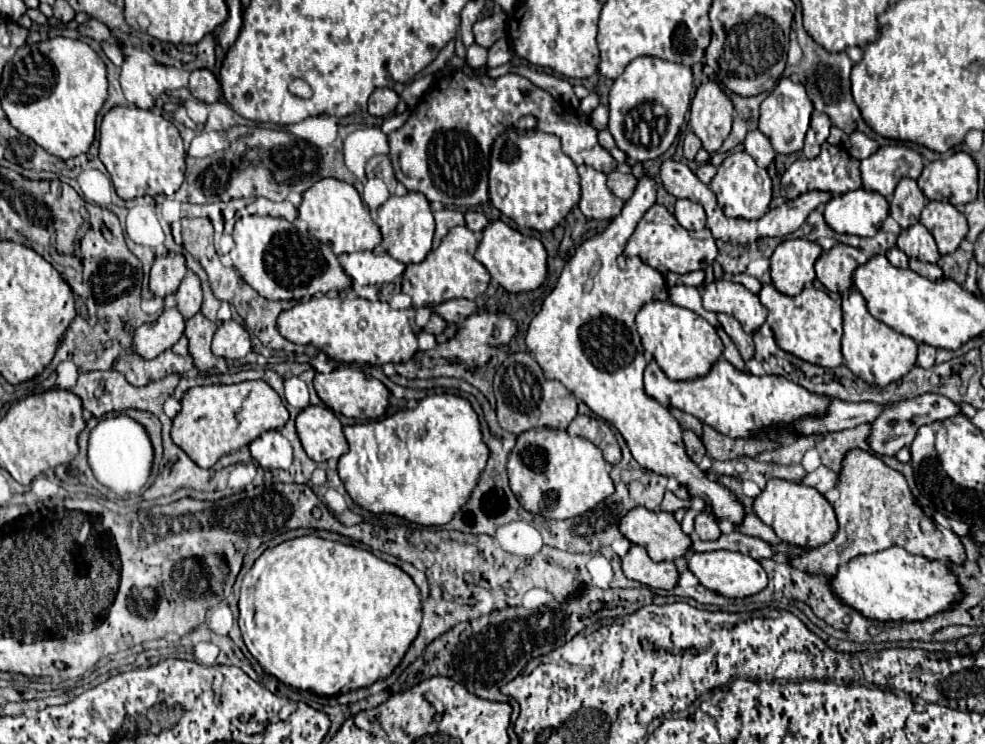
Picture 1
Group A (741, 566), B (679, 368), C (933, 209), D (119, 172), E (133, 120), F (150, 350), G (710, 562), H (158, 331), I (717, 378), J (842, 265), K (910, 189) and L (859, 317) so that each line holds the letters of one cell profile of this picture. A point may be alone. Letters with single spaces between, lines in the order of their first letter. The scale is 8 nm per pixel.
A G
B
C
D E
F H
I
J
K
L

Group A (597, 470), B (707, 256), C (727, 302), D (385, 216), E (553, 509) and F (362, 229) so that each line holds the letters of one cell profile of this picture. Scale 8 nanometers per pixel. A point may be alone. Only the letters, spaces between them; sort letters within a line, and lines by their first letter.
A E
B
C
D
F

